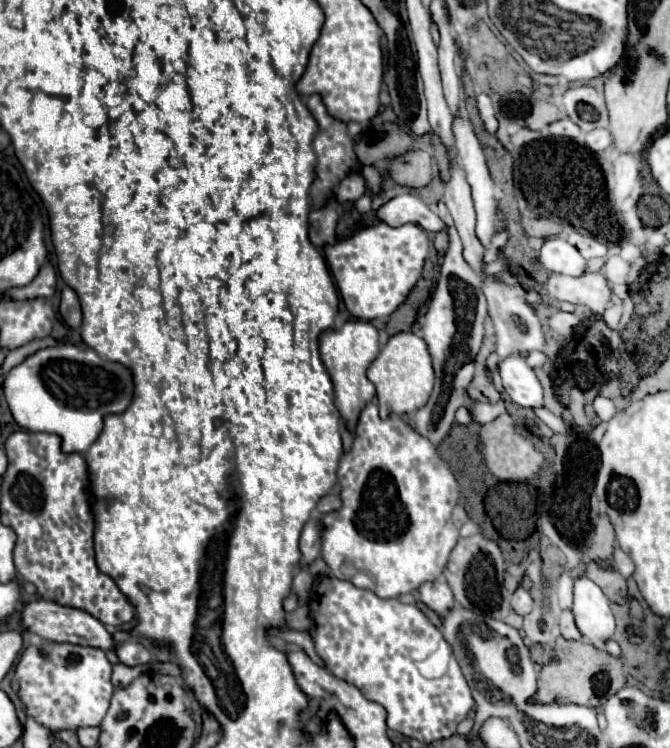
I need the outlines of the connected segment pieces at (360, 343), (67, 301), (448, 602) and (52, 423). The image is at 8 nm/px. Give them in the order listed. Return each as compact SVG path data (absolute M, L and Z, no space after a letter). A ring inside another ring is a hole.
M348 320L340 330L326 330L320 336L320 358L332 378L336 406L350 430L354 430L364 404L368 404L376 394L374 384L366 378L366 368L378 356L378 350L378 330L366 320Z
M66 286L62 290L62 302L60 302L60 316L62 320L70 326L70 330L78 330L82 324L82 308L80 308L80 300L78 294Z
M434 580L434 582L422 584L418 594L420 594L420 600L428 608L432 608L438 616L444 616L444 612L448 612L448 608L452 608L452 604L454 604L452 590L448 588L448 584L444 580Z
M58 344L36 350L14 366L2 382L4 398L18 426L30 432L52 432L62 438L62 452L86 454L102 430L106 414L122 414L134 396L130 368L102 360L88 346Z

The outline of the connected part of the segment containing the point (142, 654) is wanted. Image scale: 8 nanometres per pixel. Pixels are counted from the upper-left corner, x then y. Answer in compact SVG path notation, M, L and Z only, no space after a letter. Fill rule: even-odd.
M122 642L122 644L118 644L116 646L116 656L126 666L148 664L152 660L152 654L140 642Z

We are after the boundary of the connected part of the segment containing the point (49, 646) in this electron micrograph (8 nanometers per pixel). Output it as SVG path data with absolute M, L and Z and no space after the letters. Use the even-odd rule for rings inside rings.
M46 640L38 646L28 646L16 666L20 700L24 702L26 712L52 732L64 728L76 730L80 726L98 726L106 716L114 694L110 674L112 664L108 662L104 650ZM40 650L46 650L48 656L42 658Z

